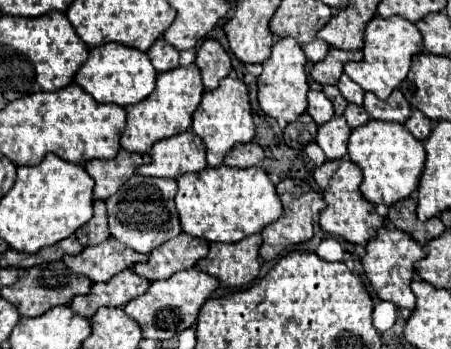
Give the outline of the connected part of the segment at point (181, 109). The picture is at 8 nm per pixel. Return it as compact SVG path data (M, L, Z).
M196 63L160 73L156 81L156 89L150 93L150 97L146 97L144 101L136 105L126 107L128 121L120 139L122 149L134 151L134 153L148 153L156 141L188 131L192 125L192 115L200 105L202 93L204 93L204 85L202 85L200 69L196 67Z

